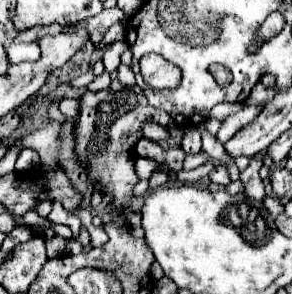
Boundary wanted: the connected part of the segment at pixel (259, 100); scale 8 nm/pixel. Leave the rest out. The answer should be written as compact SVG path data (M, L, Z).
M258 83L258 85L252 89L250 97L246 99L246 105L266 105L272 97L274 97L274 91L268 91L268 89L264 89L262 83Z

